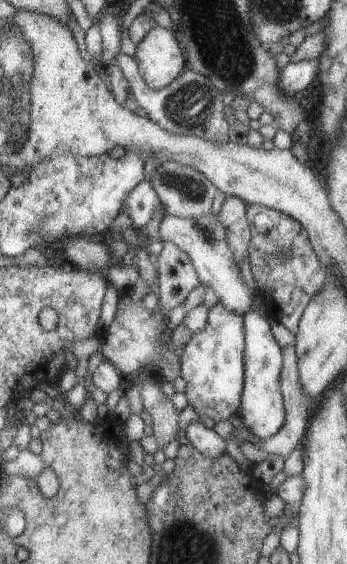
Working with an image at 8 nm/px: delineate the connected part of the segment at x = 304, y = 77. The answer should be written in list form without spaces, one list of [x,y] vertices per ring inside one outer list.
[[[317,58],[296,63],[287,63],[279,68],[277,88],[291,98],[295,92],[307,88],[317,78]]]

